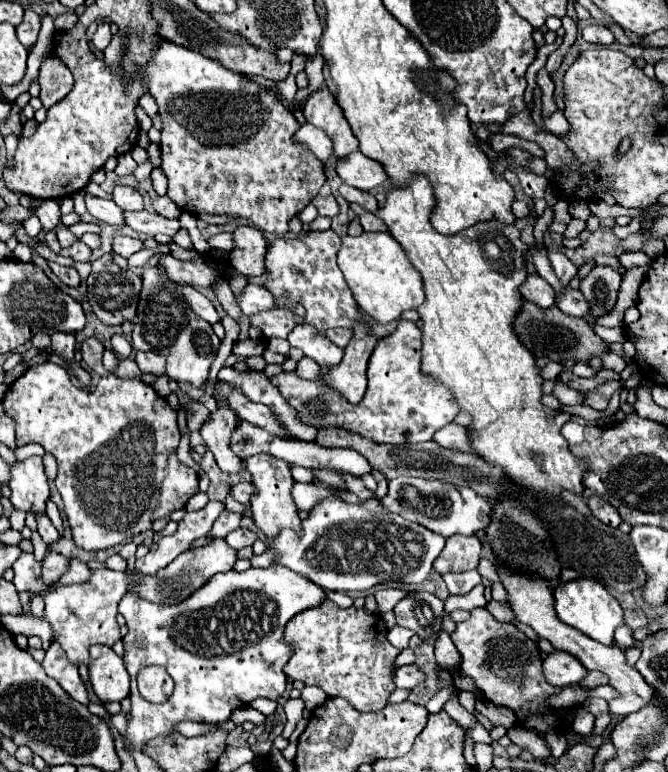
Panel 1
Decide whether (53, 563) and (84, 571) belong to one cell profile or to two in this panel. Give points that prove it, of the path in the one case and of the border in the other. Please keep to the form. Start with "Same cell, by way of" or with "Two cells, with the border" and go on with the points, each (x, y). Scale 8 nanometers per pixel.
Two cells, with the border (51, 587), (67, 572), (68, 559)

